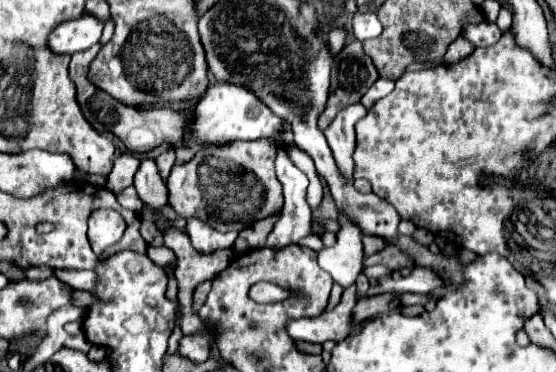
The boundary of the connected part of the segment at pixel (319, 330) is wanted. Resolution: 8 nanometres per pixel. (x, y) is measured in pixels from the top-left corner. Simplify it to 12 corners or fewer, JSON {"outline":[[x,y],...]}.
{"outline":[[356,287],[332,311],[286,325],[292,339],[340,343],[354,331]]}

